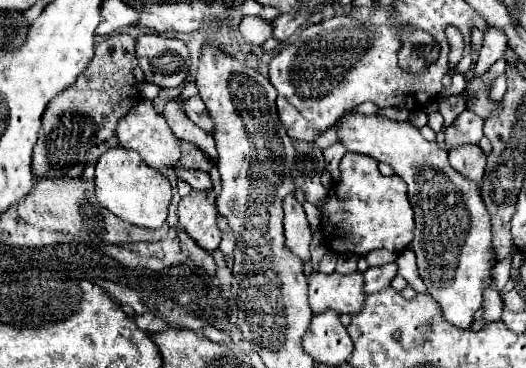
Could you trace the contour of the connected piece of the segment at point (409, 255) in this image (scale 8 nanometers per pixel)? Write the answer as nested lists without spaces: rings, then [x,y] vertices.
[[[403,250],[399,256],[397,256],[397,268],[399,268],[399,274],[417,290],[417,292],[427,292],[423,280],[419,278],[419,272],[417,272],[417,264],[415,264],[415,252],[413,250]]]

